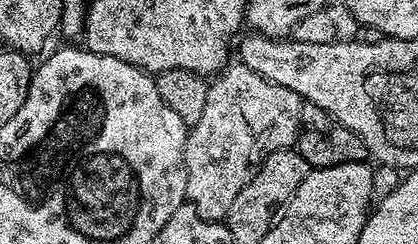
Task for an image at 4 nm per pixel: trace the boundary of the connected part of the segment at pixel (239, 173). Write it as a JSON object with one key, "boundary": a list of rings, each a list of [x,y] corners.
{"boundary":[[[239,63],[229,64],[209,84],[205,110],[198,123],[189,128],[184,148],[186,201],[196,208],[202,219],[223,222],[234,204],[234,199],[241,193],[242,187],[246,187],[246,183],[254,179],[264,158],[279,149],[295,146],[296,137],[300,133],[301,104],[302,98],[290,91],[290,87],[270,83],[270,79],[264,79],[262,75],[258,75],[258,71],[252,71],[250,67]]]}

